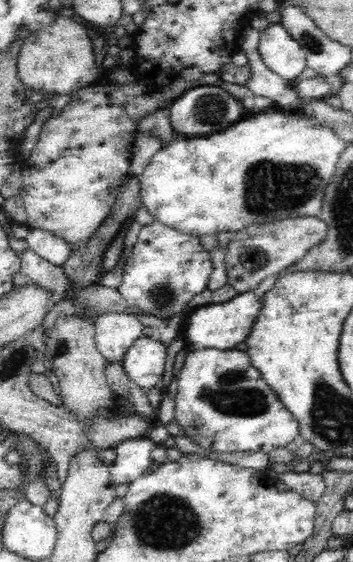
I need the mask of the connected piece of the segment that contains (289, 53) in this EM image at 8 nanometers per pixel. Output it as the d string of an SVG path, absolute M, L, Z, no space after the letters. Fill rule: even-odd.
M270 23L261 31L259 52L263 62L287 81L298 77L306 68L305 50L281 23Z

